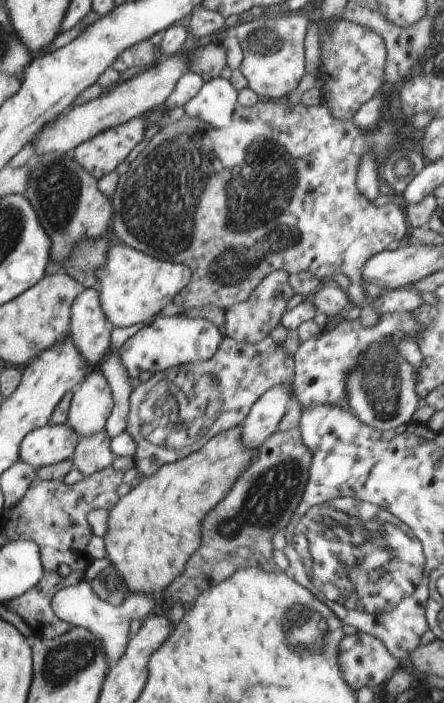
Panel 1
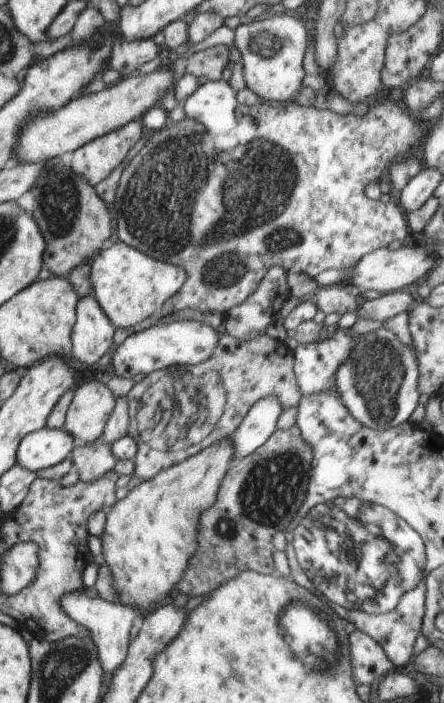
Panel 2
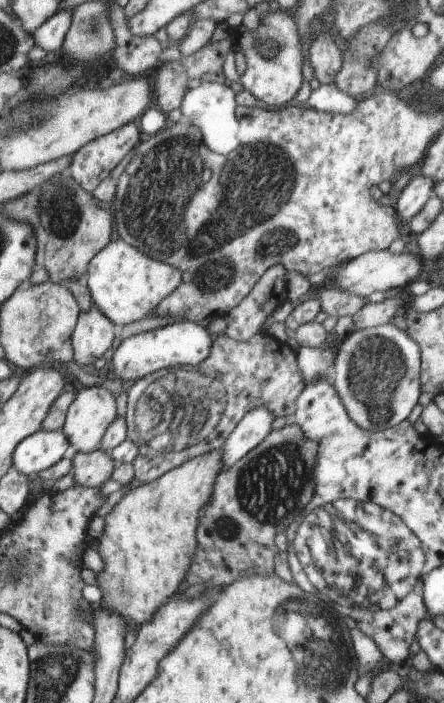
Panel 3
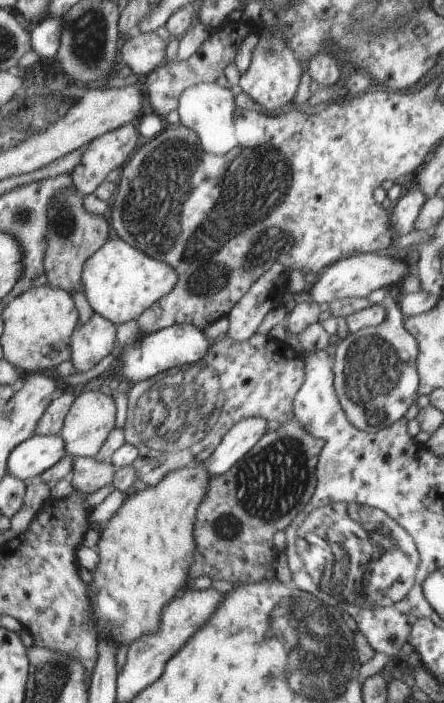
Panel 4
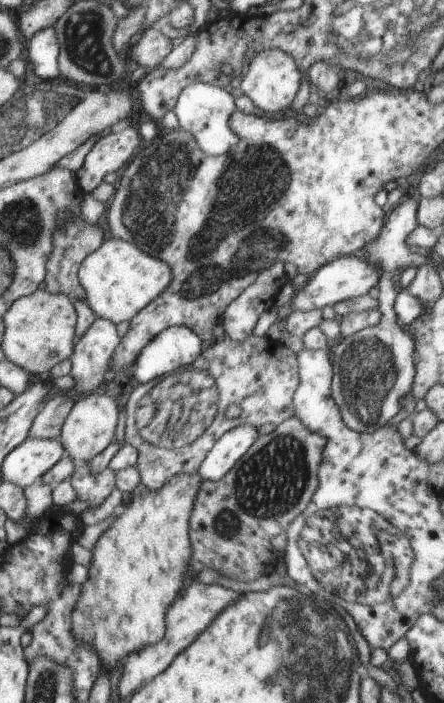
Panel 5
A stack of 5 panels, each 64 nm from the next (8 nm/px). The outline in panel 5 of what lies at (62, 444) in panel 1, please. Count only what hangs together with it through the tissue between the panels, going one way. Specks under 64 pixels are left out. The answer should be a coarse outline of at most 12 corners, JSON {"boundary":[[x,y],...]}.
{"boundary":[[32,435],[2,465],[23,489],[66,454],[59,439]]}

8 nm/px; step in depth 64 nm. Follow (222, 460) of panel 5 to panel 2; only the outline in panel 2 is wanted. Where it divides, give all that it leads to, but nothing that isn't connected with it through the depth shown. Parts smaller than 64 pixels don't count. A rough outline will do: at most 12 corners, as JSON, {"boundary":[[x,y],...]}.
{"boundary":[[276,395],[252,405],[231,436],[234,463],[272,436],[282,411]]}

